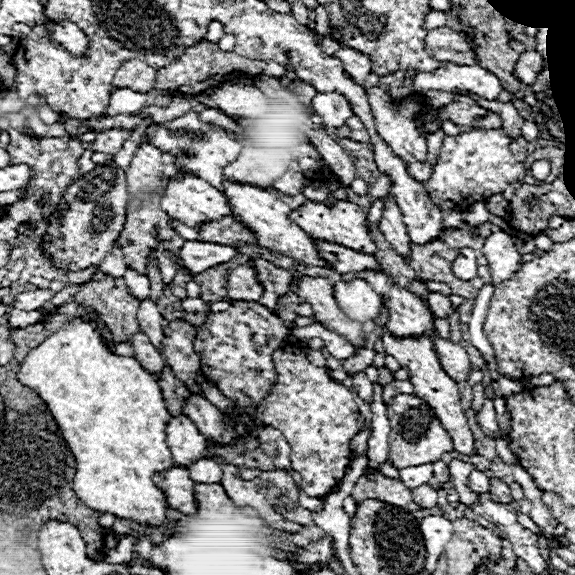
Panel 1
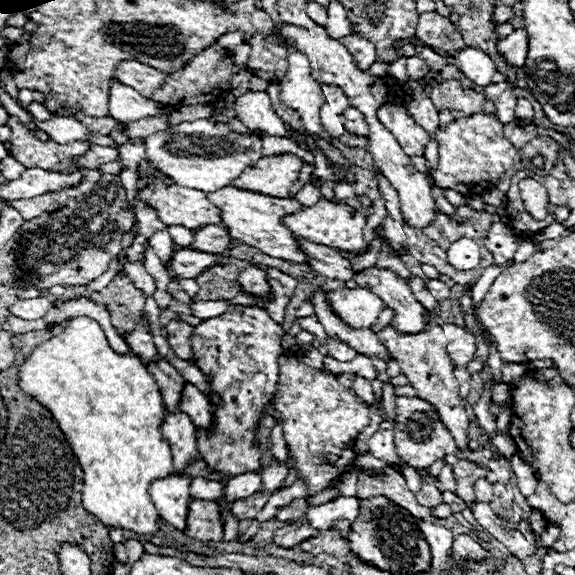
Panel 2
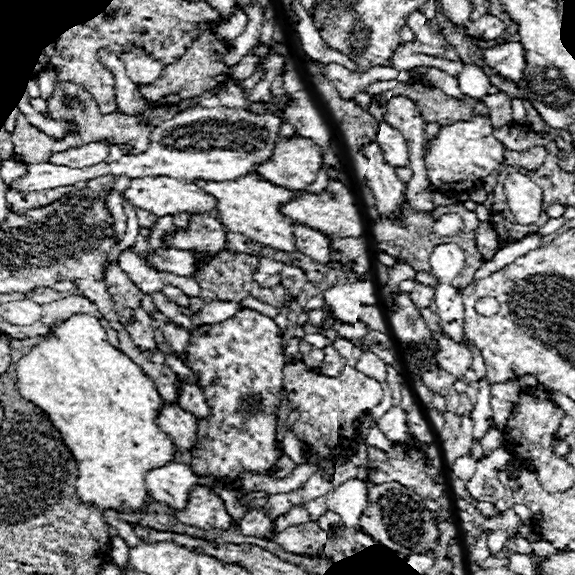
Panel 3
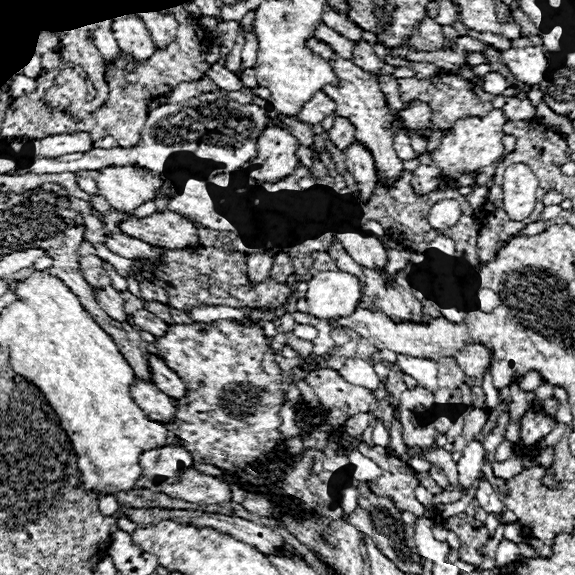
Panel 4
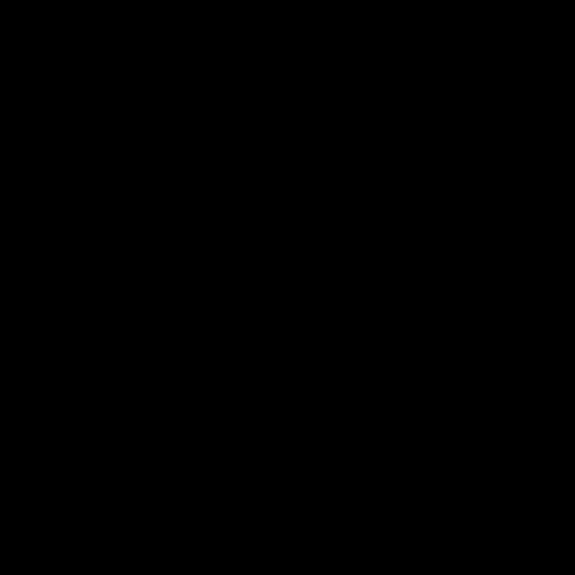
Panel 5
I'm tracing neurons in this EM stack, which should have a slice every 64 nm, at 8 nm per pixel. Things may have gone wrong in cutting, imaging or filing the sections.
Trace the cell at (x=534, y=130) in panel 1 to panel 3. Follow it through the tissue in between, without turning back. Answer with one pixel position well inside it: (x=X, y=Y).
(x=519, y=112)

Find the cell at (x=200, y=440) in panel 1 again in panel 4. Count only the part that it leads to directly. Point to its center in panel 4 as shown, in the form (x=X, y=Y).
(x=157, y=404)

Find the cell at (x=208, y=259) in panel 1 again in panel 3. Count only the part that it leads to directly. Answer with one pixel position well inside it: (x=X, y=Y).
(x=178, y=261)

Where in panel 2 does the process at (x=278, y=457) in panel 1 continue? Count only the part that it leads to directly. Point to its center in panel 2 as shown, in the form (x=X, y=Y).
(x=277, y=444)

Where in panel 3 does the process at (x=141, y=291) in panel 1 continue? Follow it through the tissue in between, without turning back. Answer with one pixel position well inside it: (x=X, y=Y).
(x=150, y=281)

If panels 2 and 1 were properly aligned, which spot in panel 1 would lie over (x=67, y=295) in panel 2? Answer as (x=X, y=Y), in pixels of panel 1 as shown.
(x=60, y=288)

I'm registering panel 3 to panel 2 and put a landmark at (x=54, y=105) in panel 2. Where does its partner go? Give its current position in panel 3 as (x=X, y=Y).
(x=61, y=108)

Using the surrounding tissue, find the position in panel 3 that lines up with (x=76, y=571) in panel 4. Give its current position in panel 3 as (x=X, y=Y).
(x=76, y=568)

